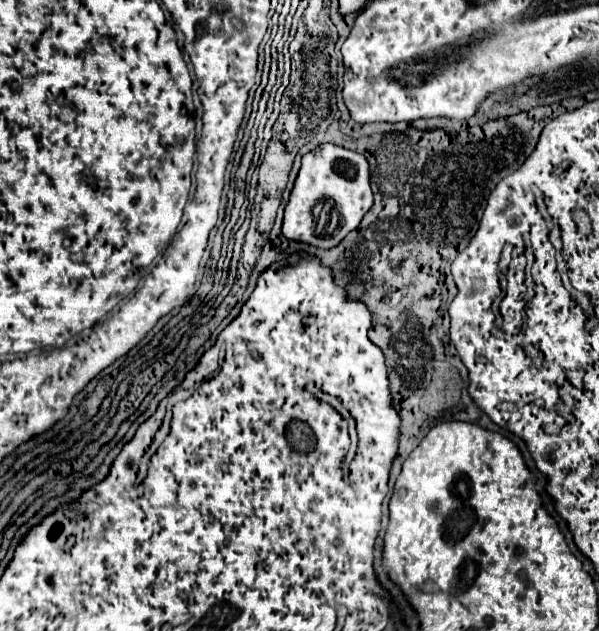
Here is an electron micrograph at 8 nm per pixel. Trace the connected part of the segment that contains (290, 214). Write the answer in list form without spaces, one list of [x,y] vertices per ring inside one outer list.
[[[324,143],[322,147],[306,153],[294,189],[284,209],[282,233],[288,239],[304,241],[322,249],[340,243],[372,207],[372,187],[370,187],[370,167],[364,155],[350,151],[342,145]]]

